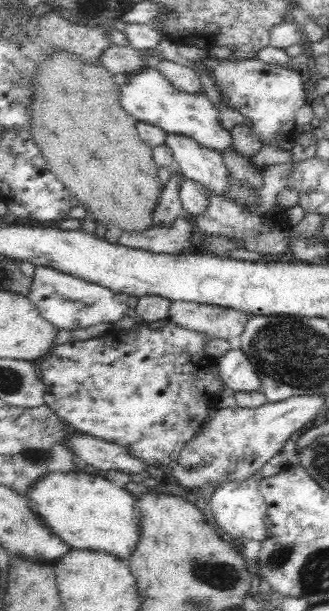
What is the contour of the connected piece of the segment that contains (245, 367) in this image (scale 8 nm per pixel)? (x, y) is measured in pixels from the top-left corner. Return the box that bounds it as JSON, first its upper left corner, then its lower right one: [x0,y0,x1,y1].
[216,347,259,392]

